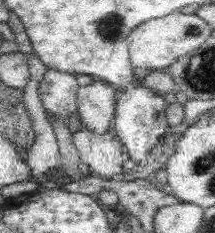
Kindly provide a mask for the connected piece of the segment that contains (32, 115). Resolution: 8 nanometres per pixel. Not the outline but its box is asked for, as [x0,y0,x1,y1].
[22,49,61,177]

